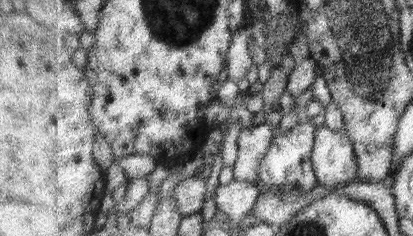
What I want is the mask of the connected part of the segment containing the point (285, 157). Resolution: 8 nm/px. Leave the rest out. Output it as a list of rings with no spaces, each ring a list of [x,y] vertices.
[[[308,120],[305,123],[298,123],[291,129],[282,132],[275,129],[272,145],[262,157],[257,171],[257,186],[262,195],[269,193],[310,193],[318,186],[314,163],[312,163],[312,152],[314,140],[316,139],[316,124]]]

